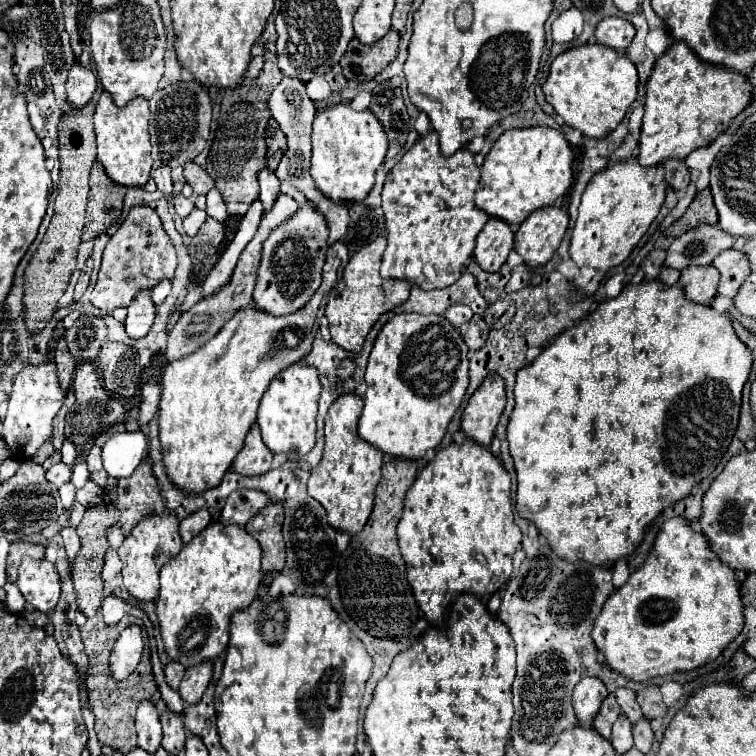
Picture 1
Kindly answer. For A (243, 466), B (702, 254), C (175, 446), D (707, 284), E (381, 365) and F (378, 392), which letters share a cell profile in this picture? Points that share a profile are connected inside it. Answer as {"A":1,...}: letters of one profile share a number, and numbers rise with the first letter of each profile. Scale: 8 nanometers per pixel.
{"A":1,"B":2,"C":3,"D":4,"E":5,"F":5}

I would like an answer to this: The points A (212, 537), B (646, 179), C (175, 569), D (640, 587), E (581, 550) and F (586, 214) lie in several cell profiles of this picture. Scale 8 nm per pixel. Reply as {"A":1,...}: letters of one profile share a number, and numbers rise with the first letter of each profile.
{"A":1,"B":2,"C":1,"D":3,"E":4,"F":2}

